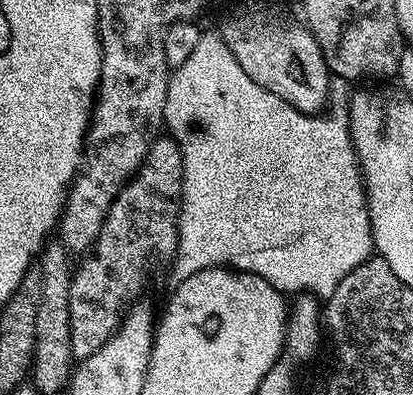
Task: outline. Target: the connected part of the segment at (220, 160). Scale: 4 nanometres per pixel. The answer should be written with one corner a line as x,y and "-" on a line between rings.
201,33
200,39
190,53
186,62
171,71
166,92
166,108
164,109
164,126
167,133
175,138
182,152
184,161
184,175
180,189
180,239
176,245
176,256
170,263
173,279
176,282
186,280
186,276
194,276
199,270
209,270
211,266
222,266
241,272
262,276
276,290
289,292
303,292
315,296
320,300
327,300
342,284
342,276
354,272
358,264
373,257
372,229
368,215
368,197
364,194
364,180
360,172
360,163
356,160
356,149
348,131
348,100
350,90
347,85
336,84
330,90
332,111
329,114
316,114
320,112
305,112
286,104
274,92
266,92
262,84
254,84
246,72
242,72
242,64
234,60
234,52
224,43
219,33

